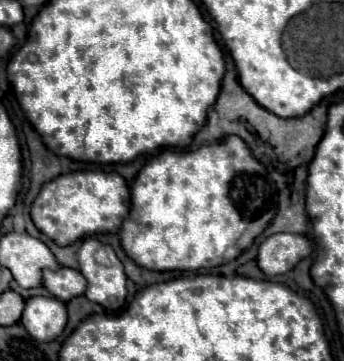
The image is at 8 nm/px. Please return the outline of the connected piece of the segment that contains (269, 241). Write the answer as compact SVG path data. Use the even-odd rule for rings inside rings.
M272 234L260 244L258 266L266 276L292 270L302 258L310 256L310 242L302 234Z

